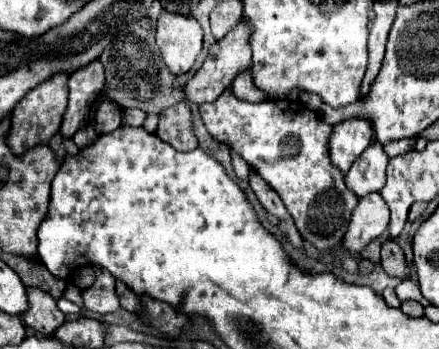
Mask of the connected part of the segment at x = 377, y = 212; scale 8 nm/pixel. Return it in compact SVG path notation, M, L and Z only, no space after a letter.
M378 192L360 198L342 240L344 250L350 254L360 254L374 238L378 238L386 230L388 222L390 210Z

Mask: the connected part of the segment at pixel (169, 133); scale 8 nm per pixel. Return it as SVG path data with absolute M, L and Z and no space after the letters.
M180 102L164 110L160 114L156 136L180 152L190 152L198 148L198 140L192 132L192 116L188 104Z

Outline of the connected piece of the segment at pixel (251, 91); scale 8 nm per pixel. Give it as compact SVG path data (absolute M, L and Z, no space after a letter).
M240 70L232 82L232 92L240 98L240 100L250 100L250 102L262 102L266 100L266 94L262 94L252 78L250 78L250 70Z

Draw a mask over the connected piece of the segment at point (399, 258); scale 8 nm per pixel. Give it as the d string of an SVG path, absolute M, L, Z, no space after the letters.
M388 240L382 244L382 258L380 258L380 264L384 268L384 272L388 276L396 276L396 278L406 278L410 274L410 268L406 264L406 258L404 258L404 252L402 248L394 242L394 240Z

